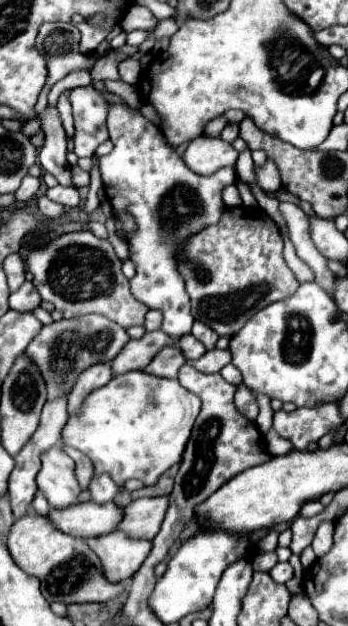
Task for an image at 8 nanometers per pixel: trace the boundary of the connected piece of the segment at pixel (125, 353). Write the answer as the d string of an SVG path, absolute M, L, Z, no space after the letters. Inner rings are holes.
M163 330L145 332L143 338L129 340L125 348L117 354L117 358L111 362L115 376L129 370L143 370L163 346L179 346L179 340L171 338Z

